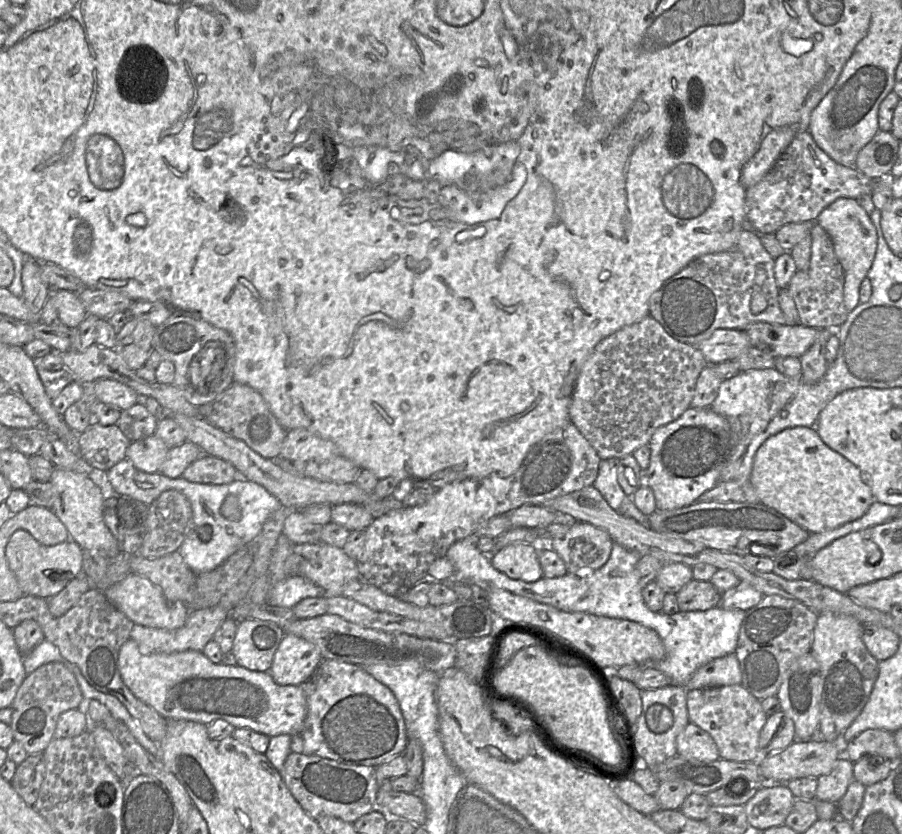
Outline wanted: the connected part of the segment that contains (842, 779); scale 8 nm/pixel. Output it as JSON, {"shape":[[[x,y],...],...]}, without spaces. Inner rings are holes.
{"shape":[[[842,755],[828,774],[817,778],[815,799],[838,803],[854,780],[853,765],[852,761]]]}

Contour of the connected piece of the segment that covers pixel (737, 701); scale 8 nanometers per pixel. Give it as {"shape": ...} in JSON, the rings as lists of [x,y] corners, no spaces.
{"shape":[[[742,685],[707,687],[686,691],[689,721],[708,732],[714,739],[720,758],[729,761],[758,761],[760,732],[768,716],[761,701]]]}

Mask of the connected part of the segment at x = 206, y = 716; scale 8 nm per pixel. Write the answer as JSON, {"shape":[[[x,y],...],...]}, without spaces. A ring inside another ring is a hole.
{"shape":[[[129,639],[119,650],[119,671],[130,691],[167,720],[194,721],[206,726],[215,720],[225,720],[235,728],[248,728],[274,737],[281,734],[300,734],[307,715],[303,686],[278,685],[269,671],[251,671],[239,665],[215,664],[199,651],[144,654],[137,643]]]}

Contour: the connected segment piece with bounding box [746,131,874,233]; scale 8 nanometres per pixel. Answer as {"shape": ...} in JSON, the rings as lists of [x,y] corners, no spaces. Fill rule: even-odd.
{"shape":[[[804,131],[795,136],[772,169],[747,190],[746,218],[752,223],[757,233],[775,233],[788,223],[815,222],[822,210],[838,198],[858,199],[863,195],[872,195],[873,189],[873,179],[855,167],[847,167],[835,162],[817,145],[810,132]]]}

